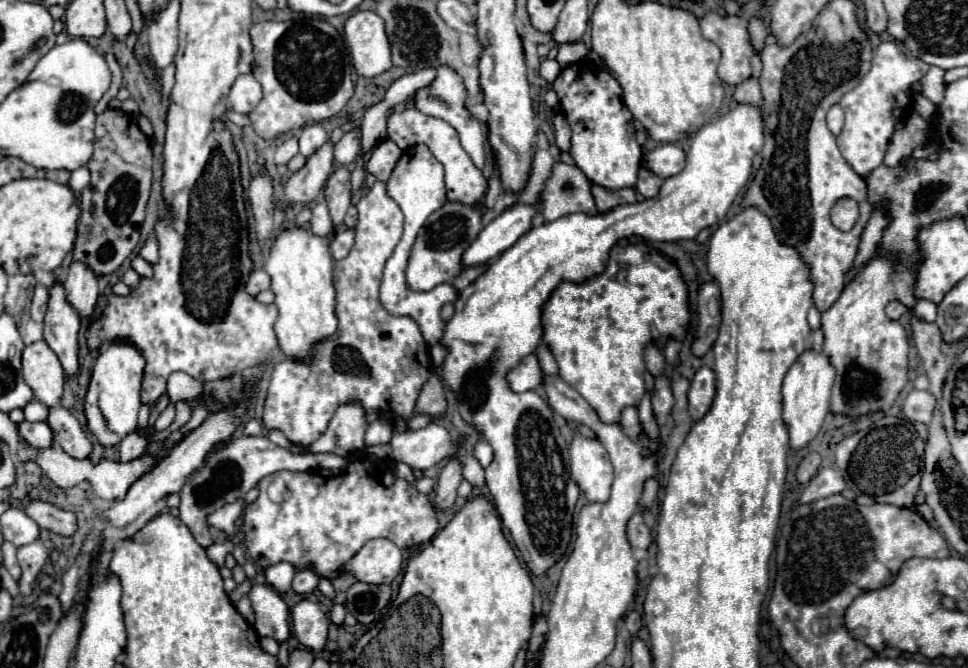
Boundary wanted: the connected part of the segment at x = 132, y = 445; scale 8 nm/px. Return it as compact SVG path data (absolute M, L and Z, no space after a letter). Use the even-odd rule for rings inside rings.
M136 431L130 433L128 437L122 439L122 443L118 445L118 451L120 451L120 461L132 461L132 459L138 459L144 449L148 447L148 441L146 441L146 435L138 435Z

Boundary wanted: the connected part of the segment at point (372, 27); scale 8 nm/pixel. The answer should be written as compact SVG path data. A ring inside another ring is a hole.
M356 11L344 27L352 63L358 75L376 77L392 67L384 19L372 11Z

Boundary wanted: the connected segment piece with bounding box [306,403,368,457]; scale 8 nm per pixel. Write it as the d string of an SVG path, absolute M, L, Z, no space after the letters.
M358 403L340 405L328 423L326 433L306 447L308 453L334 453L340 457L352 457L364 449L366 413Z

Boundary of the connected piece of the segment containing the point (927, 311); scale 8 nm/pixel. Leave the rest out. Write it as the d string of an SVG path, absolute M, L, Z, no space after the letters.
M920 299L918 305L914 307L914 315L918 315L920 319L926 319L926 321L934 321L936 319L936 305L932 301Z

